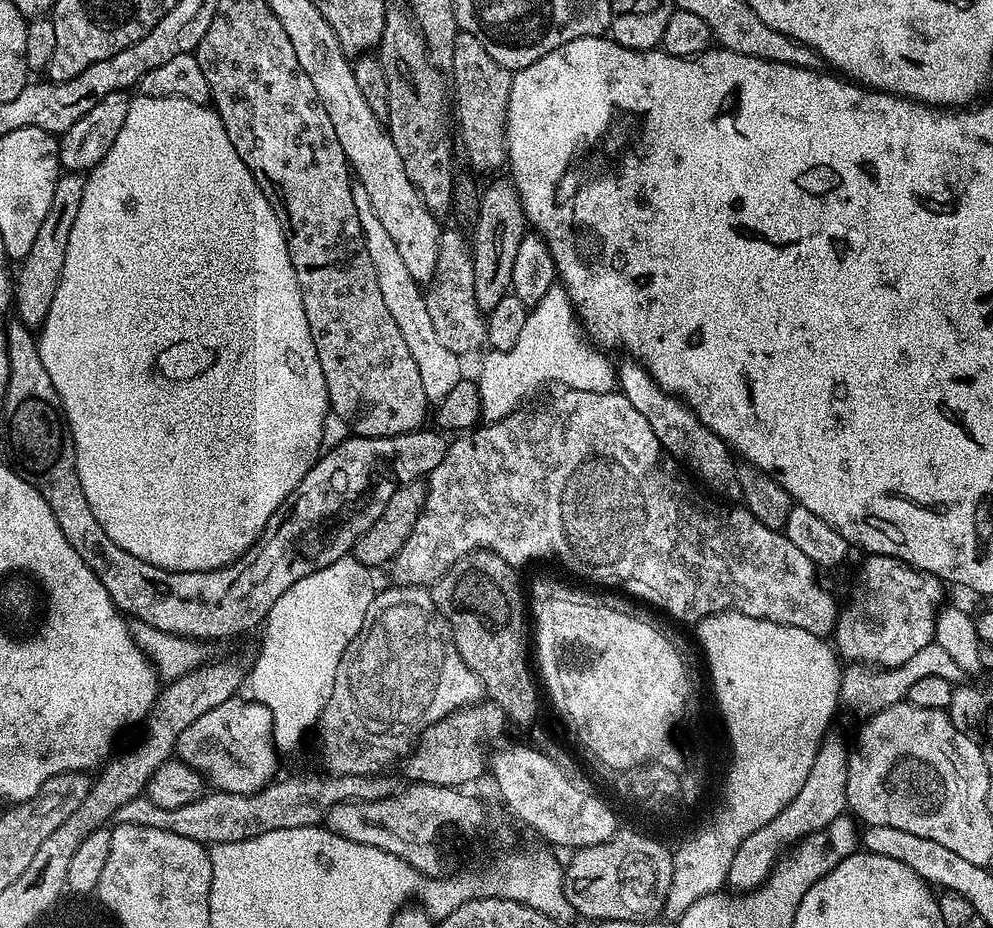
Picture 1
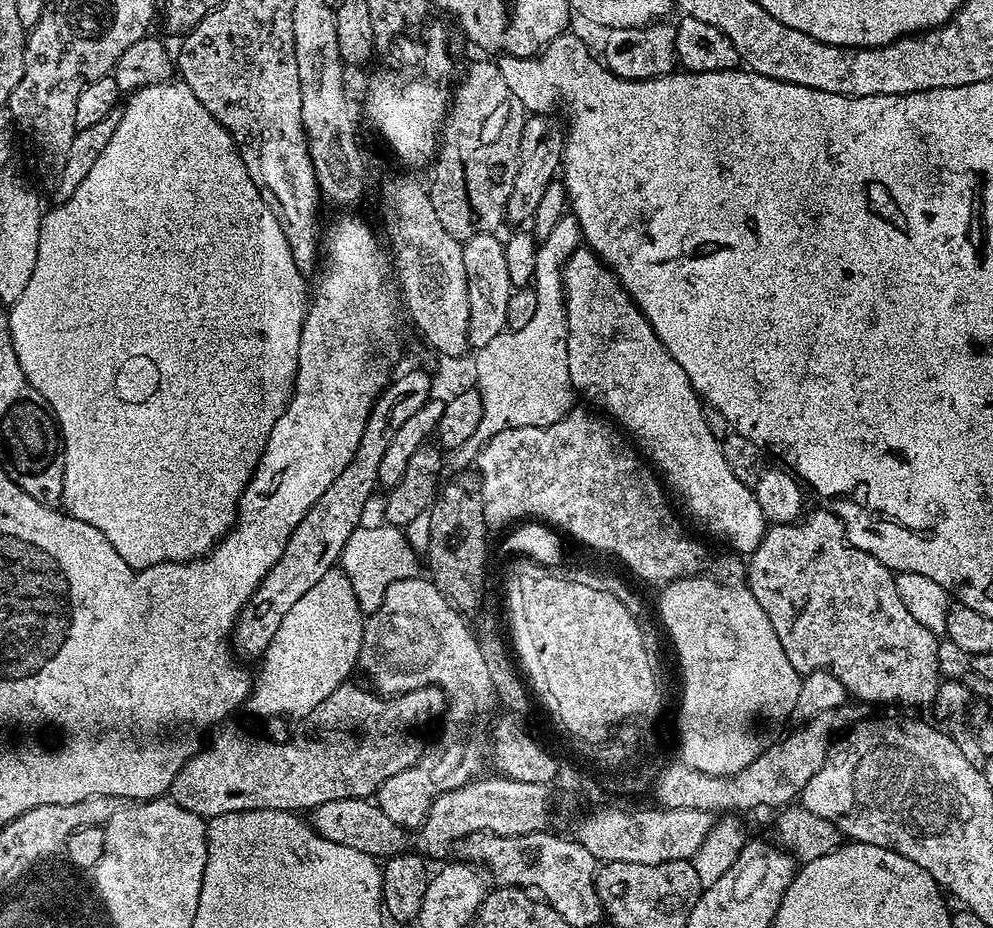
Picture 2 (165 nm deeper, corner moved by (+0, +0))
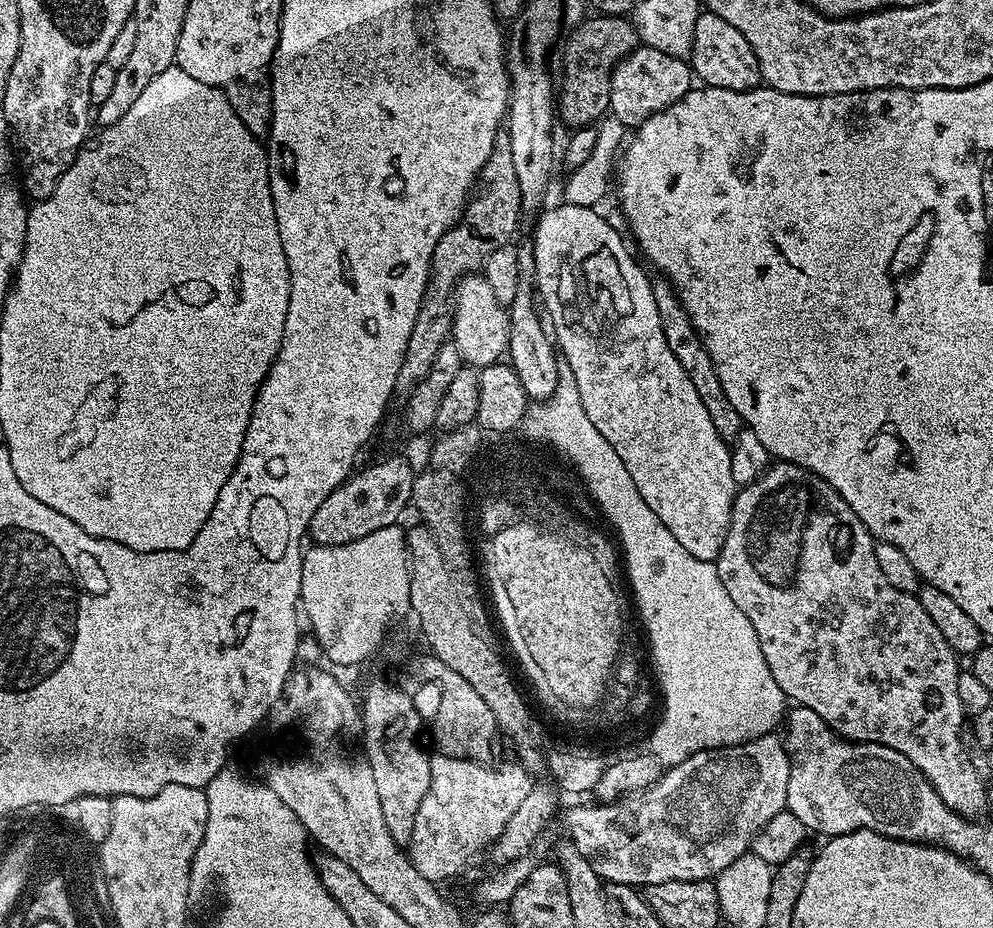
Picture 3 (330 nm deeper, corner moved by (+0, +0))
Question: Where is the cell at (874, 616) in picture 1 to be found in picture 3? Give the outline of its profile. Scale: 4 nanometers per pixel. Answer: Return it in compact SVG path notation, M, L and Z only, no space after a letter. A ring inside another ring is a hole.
M770 731L765 736L759 736L753 740L747 740L745 744L731 744L725 748L707 748L701 752L690 754L682 762L671 765L666 771L661 773L649 788L642 792L633 792L630 796L621 796L615 802L600 802L597 808L572 808L568 812L568 832L570 843L578 846L578 851L586 862L590 862L590 867L594 874L598 874L600 879L608 884L628 884L633 886L647 886L658 882L668 882L681 880L682 882L694 882L695 880L712 880L730 862L738 862L738 858L749 855L752 842L756 835L763 830L766 822L774 818L774 814L785 811L788 807L786 802L786 786L790 782L790 758L784 748L783 739L775 731Z

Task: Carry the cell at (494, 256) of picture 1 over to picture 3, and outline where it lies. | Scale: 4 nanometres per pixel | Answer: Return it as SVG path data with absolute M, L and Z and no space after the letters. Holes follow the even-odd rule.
M592 14L580 21L571 29L572 33L563 41L564 57L560 60L560 72L558 68L558 90L560 86L560 97L554 100L554 108L560 111L560 120L569 124L569 129L586 128L597 123L610 109L610 78L618 66L618 62L630 55L638 46L636 28L631 19L624 16L606 16L603 14Z

